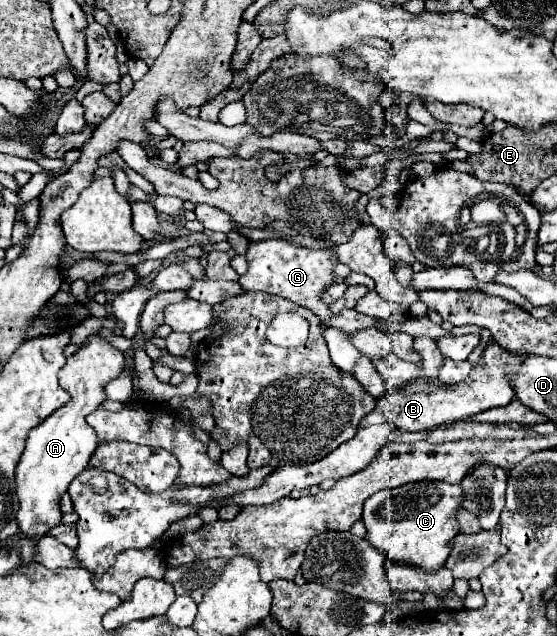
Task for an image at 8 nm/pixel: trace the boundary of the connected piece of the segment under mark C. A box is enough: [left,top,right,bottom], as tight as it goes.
[362,481,462,573]

